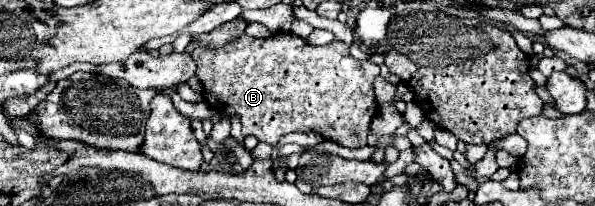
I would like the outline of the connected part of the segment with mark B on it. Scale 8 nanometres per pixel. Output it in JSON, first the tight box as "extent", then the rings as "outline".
{"extent":[192,33,380,149],"outline":[[[274,33],[266,39],[242,35],[222,49],[194,49],[192,59],[198,65],[196,77],[204,87],[204,101],[222,115],[240,115],[242,135],[254,135],[258,141],[276,145],[280,137],[292,131],[314,131],[348,149],[366,147],[370,121],[378,111],[372,83],[380,75],[380,67],[370,59],[354,59],[342,41],[314,47],[292,33]]]}

